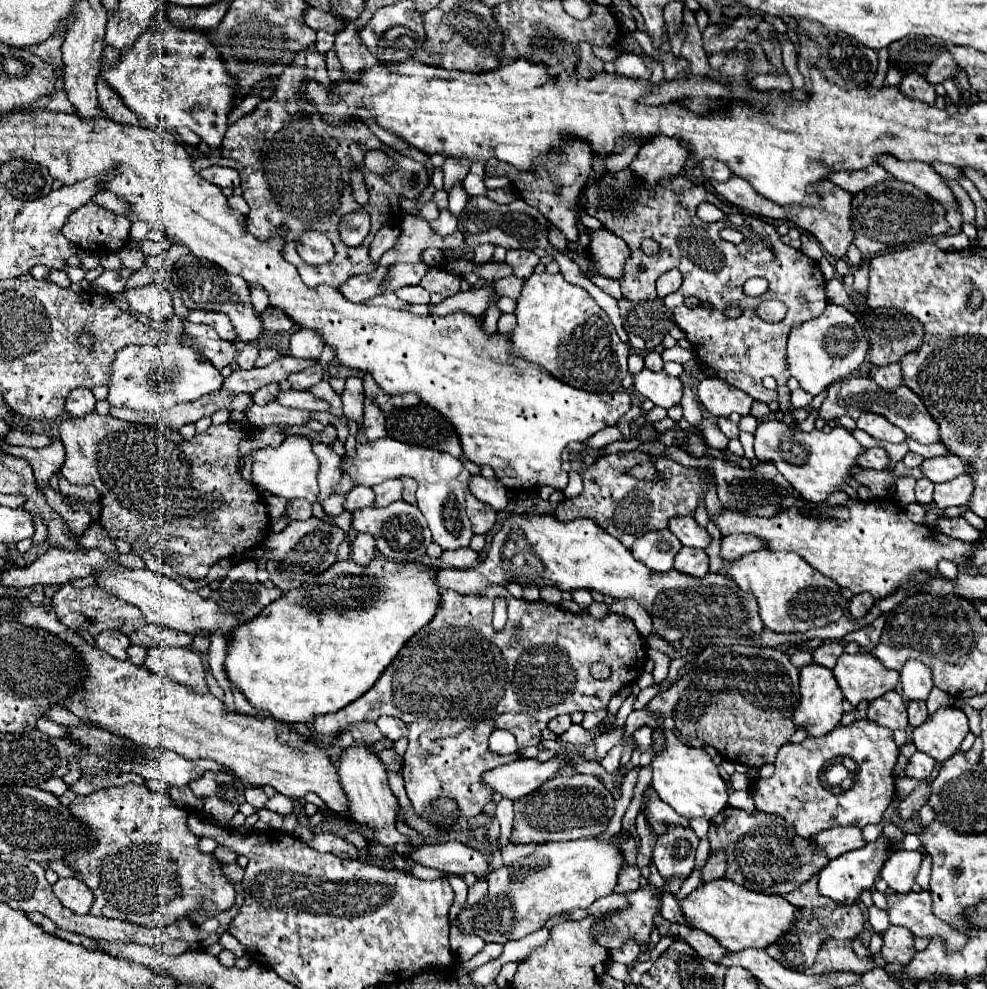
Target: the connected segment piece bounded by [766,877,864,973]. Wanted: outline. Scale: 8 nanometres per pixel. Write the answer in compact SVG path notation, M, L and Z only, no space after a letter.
M810 877L808 881L804 881L796 891L784 895L788 903L800 907L800 917L798 917L798 925L794 925L792 929L788 929L788 933L784 937L780 937L780 941L776 941L774 945L766 947L766 953L780 961L780 965L788 967L788 969L796 969L798 973L806 973L814 961L816 961L816 953L820 949L820 945L826 939L838 939L838 941L852 941L856 939L862 929L864 929L864 915L862 909L858 909L856 905L840 905L828 897L822 897L818 893L818 877Z

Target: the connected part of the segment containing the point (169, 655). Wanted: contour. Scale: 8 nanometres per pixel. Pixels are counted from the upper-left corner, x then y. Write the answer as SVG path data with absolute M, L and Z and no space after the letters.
M154 645L148 649L144 667L154 673L166 675L176 683L192 687L198 693L210 693L204 681L204 663L194 649Z

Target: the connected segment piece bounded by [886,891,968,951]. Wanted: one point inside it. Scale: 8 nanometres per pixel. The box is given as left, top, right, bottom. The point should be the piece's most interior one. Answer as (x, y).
(913, 910)

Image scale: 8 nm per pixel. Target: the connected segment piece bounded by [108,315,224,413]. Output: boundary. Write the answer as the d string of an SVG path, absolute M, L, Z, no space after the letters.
M178 315L168 317L162 323L164 341L160 345L128 345L120 349L110 365L108 403L112 407L126 407L134 411L164 413L178 403L196 401L222 387L220 371L210 365L202 353L194 347L182 347L184 321Z

